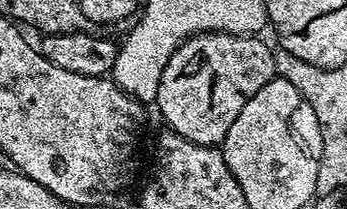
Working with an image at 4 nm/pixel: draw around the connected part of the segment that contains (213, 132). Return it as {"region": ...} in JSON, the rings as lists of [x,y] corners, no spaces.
{"region":[[[203,31],[187,39],[168,61],[158,82],[156,108],[165,126],[196,145],[218,147],[232,129],[232,121],[240,117],[240,109],[276,78],[274,57],[269,45],[254,35]]]}

